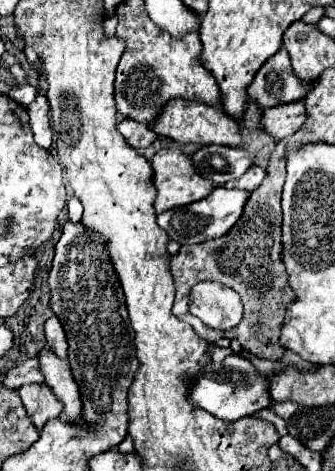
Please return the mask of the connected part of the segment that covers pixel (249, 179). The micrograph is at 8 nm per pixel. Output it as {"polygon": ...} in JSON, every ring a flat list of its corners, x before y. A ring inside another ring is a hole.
{"polygon":[[253,164,241,178,237,178,233,182,227,182,225,186,227,188,239,188,239,190,253,192,255,188,259,188,259,184,263,182,263,178,265,178,265,170,261,166,257,166,257,164]]}

